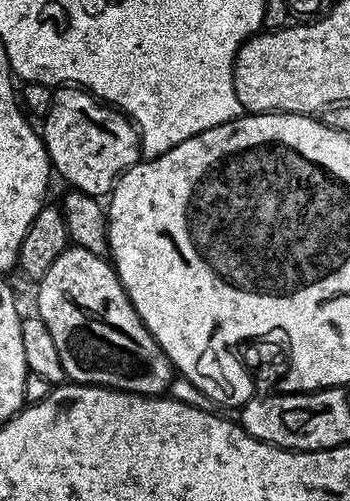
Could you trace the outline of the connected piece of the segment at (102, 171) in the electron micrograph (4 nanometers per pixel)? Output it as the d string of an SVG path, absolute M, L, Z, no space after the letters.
M72 85L54 90L52 108L46 113L41 123L40 133L50 157L53 173L57 177L59 174L67 182L67 187L79 190L82 194L88 194L91 198L101 199L109 195L114 189L114 183L121 178L125 170L132 169L140 161L142 153L138 132L134 129L133 122L122 111L98 101L90 91Z

